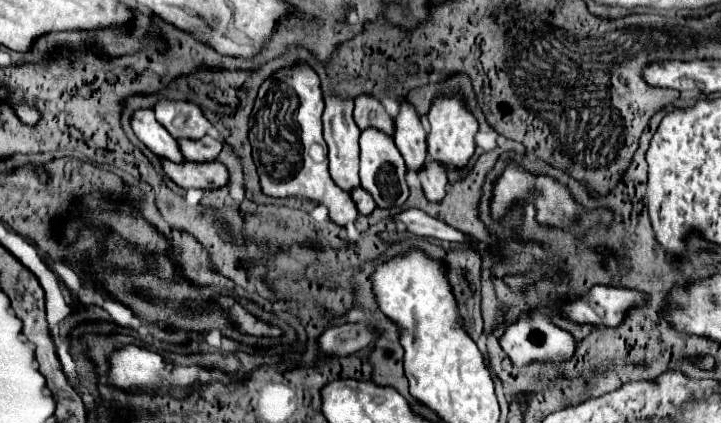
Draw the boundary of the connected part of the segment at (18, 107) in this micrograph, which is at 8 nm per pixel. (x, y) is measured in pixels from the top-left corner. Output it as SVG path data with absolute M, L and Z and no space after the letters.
M18 102L18 104L14 104L14 110L16 110L16 114L22 118L22 122L26 122L26 124L30 124L30 126L34 126L36 122L38 122L38 110L36 108L32 108L32 106L28 106L26 102Z

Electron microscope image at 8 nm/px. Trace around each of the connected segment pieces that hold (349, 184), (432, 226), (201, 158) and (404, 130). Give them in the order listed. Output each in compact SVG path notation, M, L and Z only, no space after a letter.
M326 94L324 96L324 140L328 144L328 158L330 158L330 174L334 178L334 182L338 186L342 186L344 190L352 190L354 186L360 184L359 178L359 161L360 147L359 137L360 130L352 118L352 110L354 110L354 102L350 98L342 98L338 94Z
M410 208L410 210L402 210L398 214L394 214L396 222L402 222L406 226L408 232L416 234L416 236L426 236L426 238L436 238L442 242L450 242L450 244L460 244L466 240L466 234L462 234L460 230L424 214L422 210Z
M202 136L200 140L176 140L184 158L192 162L210 162L216 160L218 152L222 150L222 142L210 136Z
M406 98L400 100L400 112L398 112L394 124L396 124L394 142L396 142L398 150L402 152L406 166L420 170L426 162L426 156L428 156L426 130L420 122L416 108Z

